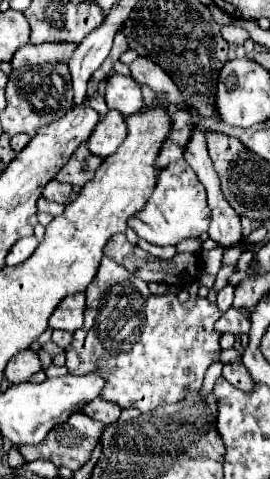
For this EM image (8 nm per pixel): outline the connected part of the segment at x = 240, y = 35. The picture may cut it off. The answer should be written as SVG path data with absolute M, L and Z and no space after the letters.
M227 25L223 27L223 37L227 39L227 43L235 43L235 45L243 45L245 39L249 37L249 33L241 27L235 27L235 25Z

